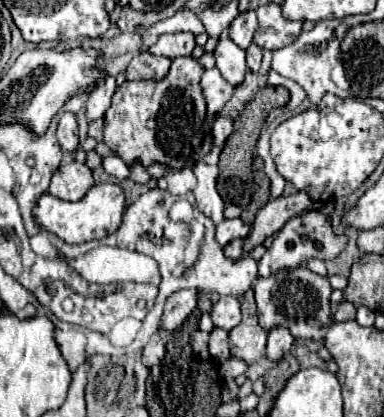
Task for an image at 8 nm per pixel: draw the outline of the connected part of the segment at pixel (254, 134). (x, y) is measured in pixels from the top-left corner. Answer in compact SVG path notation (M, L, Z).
M265 86L261 88L241 110L241 114L235 118L235 126L233 126L233 134L227 138L225 148L221 150L219 156L219 178L217 178L217 192L221 194L221 198L225 202L233 202L239 208L249 206L251 193L254 192L255 184L253 183L253 172L251 172L251 162L255 156L255 142L259 138L259 132L265 124L267 114L273 108L285 106L289 102L289 92L281 86Z

